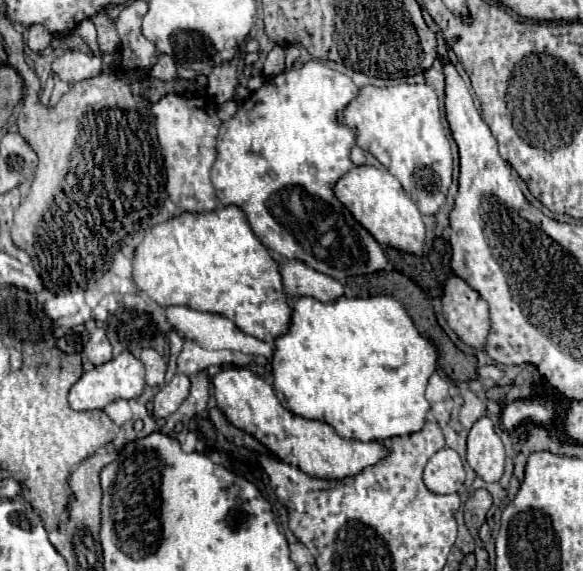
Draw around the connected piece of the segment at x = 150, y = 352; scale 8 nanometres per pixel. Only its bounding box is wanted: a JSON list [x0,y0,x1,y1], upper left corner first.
[139,348,167,388]

